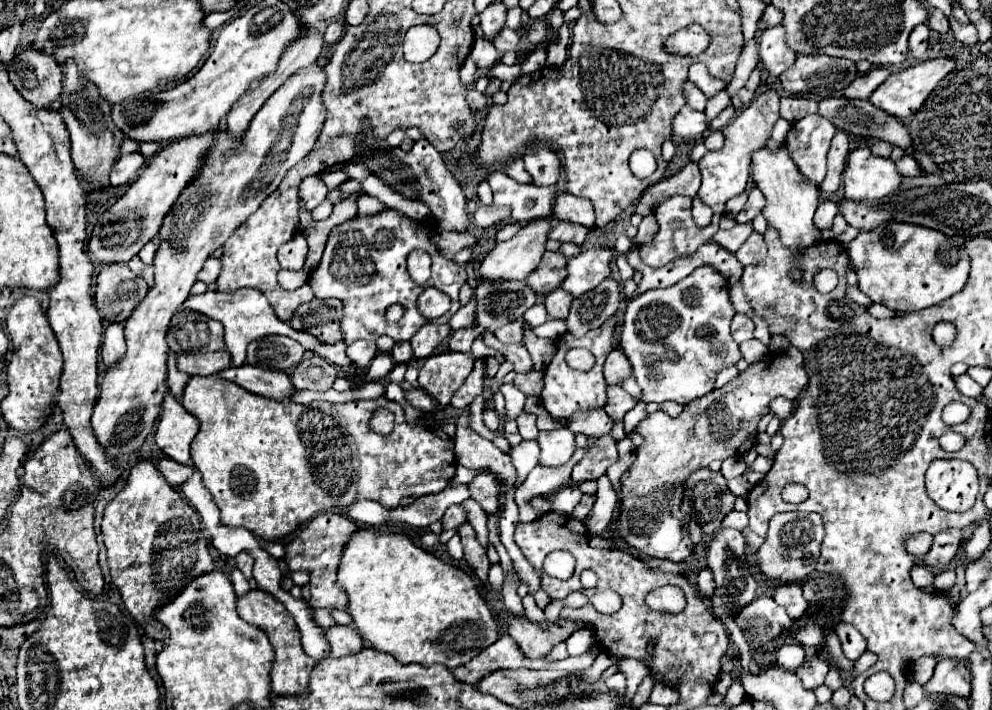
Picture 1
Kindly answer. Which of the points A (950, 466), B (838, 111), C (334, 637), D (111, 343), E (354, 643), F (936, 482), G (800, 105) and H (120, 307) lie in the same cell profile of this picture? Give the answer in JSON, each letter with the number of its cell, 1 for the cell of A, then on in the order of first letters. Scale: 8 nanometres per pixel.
{"A":1,"B":2,"C":3,"D":4,"E":3,"F":1,"G":5,"H":6}

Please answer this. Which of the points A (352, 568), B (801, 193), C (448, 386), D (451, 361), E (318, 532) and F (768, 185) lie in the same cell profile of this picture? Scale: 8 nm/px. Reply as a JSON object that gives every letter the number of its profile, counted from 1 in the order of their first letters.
{"A":1,"B":2,"C":3,"D":3,"E":4,"F":2}

